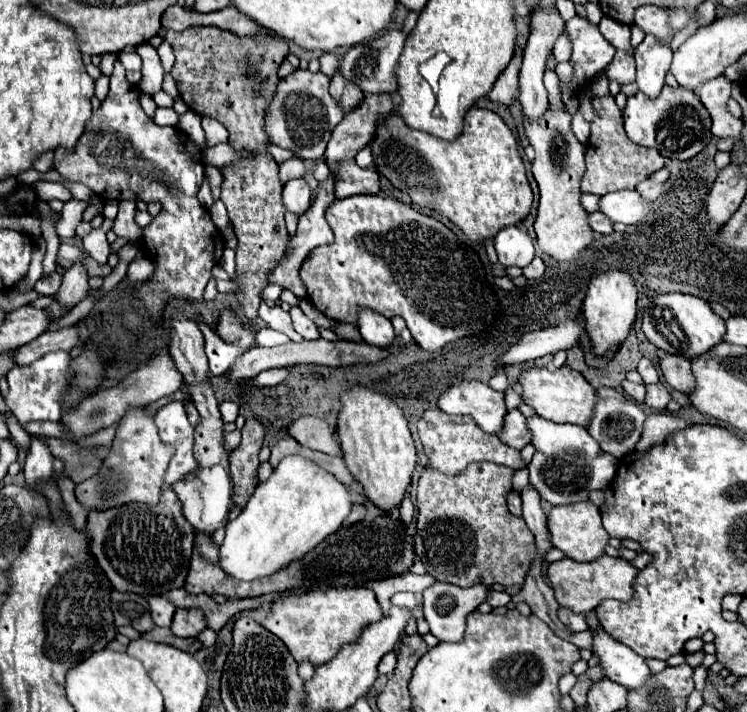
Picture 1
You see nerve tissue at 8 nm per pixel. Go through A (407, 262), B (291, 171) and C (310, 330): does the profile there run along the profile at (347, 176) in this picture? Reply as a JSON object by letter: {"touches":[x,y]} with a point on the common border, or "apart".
{"A":{"touches":[358,194]},"B":"apart","C":"apart"}

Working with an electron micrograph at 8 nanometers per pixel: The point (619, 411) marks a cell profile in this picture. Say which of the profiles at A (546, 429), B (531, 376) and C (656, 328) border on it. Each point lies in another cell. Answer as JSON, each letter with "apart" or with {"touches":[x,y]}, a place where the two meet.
{"A":{"touches":[600,445]},"B":{"touches":[594,408]},"C":"apart"}

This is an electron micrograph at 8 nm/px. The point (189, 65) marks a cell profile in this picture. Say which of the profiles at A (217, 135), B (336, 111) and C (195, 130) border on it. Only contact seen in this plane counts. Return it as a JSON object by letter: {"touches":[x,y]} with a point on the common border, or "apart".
{"A":{"touches":[216,120]},"B":{"touches":[267,104]},"C":{"touches":[195,112]}}

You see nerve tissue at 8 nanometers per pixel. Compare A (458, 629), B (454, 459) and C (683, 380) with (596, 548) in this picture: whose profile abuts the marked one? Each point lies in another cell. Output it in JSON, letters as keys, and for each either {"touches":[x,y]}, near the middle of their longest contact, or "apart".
{"A":"apart","B":"apart","C":"apart"}

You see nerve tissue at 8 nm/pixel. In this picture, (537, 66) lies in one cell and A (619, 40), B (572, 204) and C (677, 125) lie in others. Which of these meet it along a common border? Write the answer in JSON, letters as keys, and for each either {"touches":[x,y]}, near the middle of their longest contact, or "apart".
{"A":"apart","B":{"touches":[535,120]},"C":"apart"}

